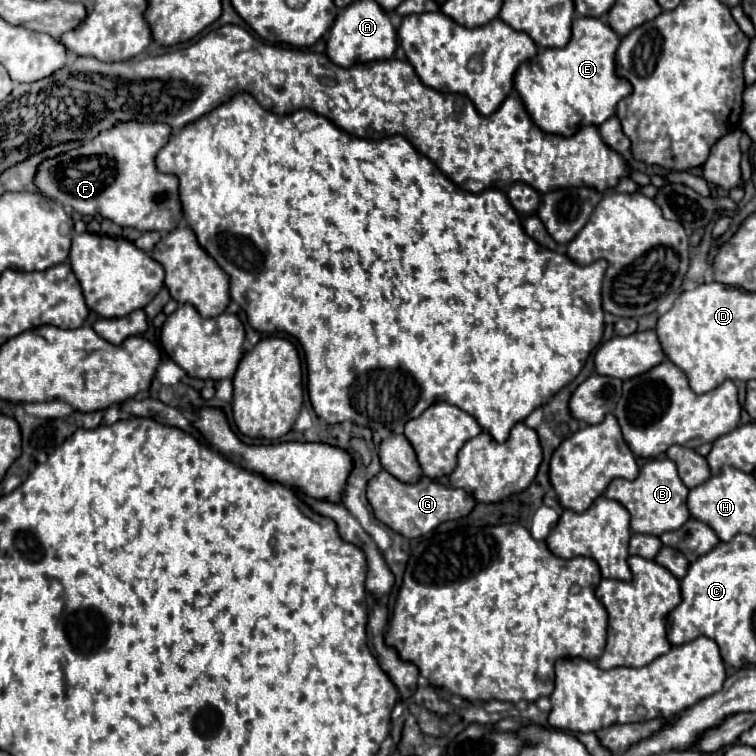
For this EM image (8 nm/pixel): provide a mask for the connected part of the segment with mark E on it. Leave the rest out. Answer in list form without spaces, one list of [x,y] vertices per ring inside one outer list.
[[[576,18],[572,26],[572,40],[566,48],[544,48],[538,56],[530,58],[518,68],[514,78],[514,88],[518,90],[526,110],[532,120],[550,134],[574,136],[582,126],[600,126],[616,112],[616,104],[632,92],[632,86],[626,78],[616,74],[616,50],[620,46],[620,36],[598,18]]]

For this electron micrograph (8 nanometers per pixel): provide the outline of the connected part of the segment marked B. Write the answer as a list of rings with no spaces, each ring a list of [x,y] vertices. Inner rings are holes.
[[[654,458],[642,466],[636,480],[622,480],[622,478],[612,480],[604,496],[620,502],[630,512],[632,516],[630,528],[634,532],[660,536],[664,532],[678,530],[690,518],[690,512],[686,506],[688,492],[690,490],[684,486],[684,482],[676,472],[676,464],[670,458]]]

